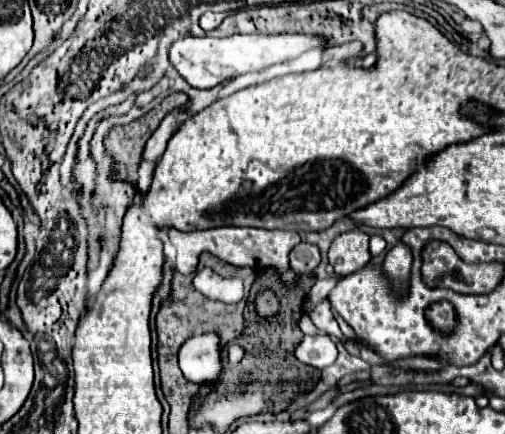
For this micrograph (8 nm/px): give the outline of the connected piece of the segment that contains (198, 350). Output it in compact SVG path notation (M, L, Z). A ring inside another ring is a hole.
M216 332L188 338L178 352L180 370L186 380L204 386L218 382L222 376L222 344Z

